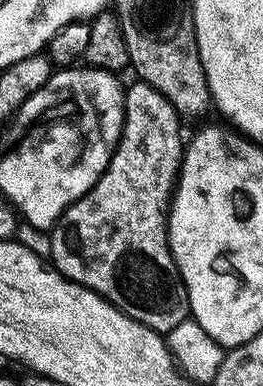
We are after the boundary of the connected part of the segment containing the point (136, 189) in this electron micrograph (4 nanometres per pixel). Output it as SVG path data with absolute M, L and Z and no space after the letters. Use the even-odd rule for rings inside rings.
M141 80L125 87L126 111L122 135L108 168L100 180L80 200L69 203L58 222L49 231L50 258L53 269L68 280L87 286L122 314L165 336L176 324L191 317L186 285L170 251L168 219L178 171L182 168L184 137L178 114L156 88Z

